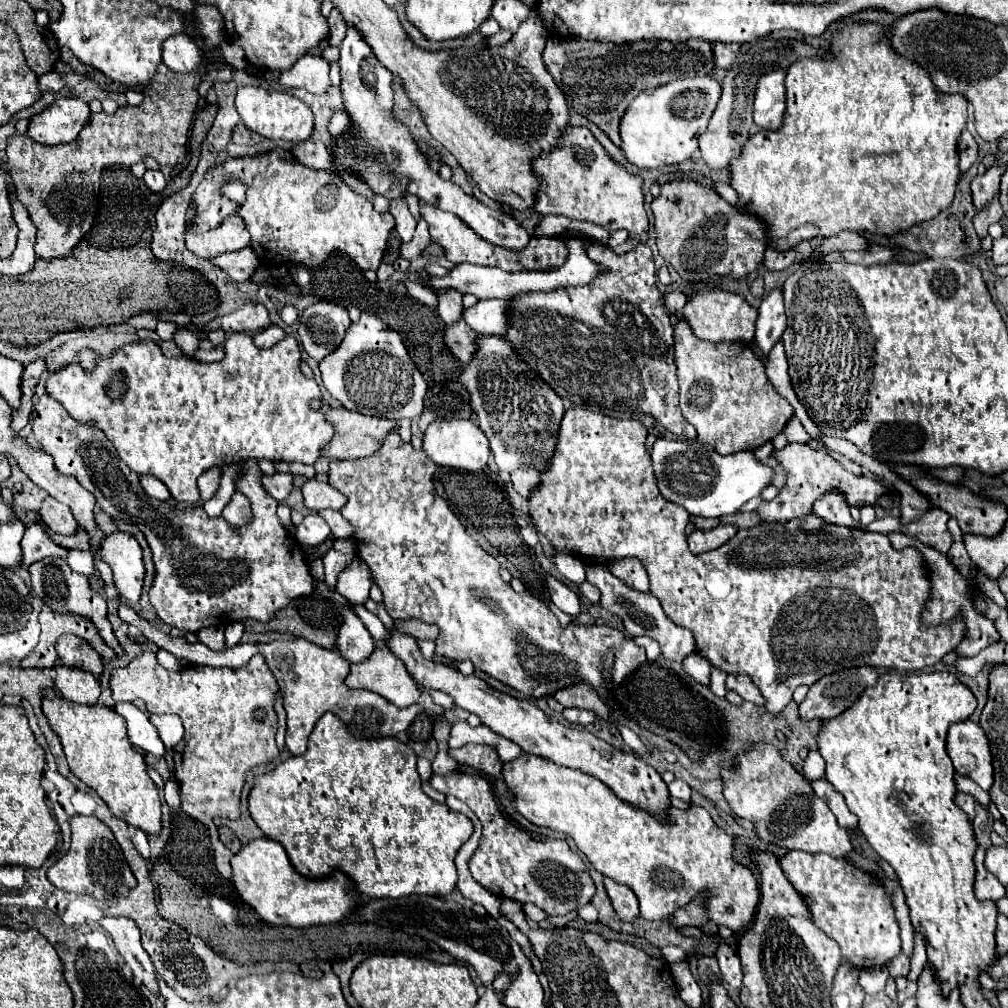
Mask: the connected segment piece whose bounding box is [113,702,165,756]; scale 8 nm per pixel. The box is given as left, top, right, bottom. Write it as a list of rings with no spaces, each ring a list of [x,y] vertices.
[[[117,702],[113,710],[125,718],[129,740],[135,748],[141,748],[153,756],[165,756],[165,744],[161,742],[159,730],[149,722],[147,714],[137,710],[133,702]]]

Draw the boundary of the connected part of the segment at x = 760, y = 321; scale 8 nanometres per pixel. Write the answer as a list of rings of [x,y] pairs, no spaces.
[[[781,288],[771,290],[761,306],[759,306],[759,318],[757,318],[757,332],[755,332],[755,342],[757,346],[769,354],[773,344],[781,338],[785,332],[785,306],[783,306],[783,292]]]

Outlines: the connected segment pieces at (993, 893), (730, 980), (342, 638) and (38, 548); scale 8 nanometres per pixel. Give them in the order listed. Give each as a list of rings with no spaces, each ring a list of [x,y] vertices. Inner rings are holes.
[[[977,848],[975,866],[977,866],[977,878],[975,878],[975,894],[977,894],[977,898],[997,902],[1001,896],[1005,896],[1005,886],[993,874],[989,874],[989,870],[985,868],[985,852],[983,852],[983,848]]]
[[[721,944],[719,950],[715,952],[717,960],[719,960],[719,968],[723,974],[723,980],[731,986],[731,988],[741,988],[743,984],[743,972],[741,972],[741,964],[739,964],[739,956],[727,946]]]
[[[343,610],[343,626],[339,630],[337,650],[351,664],[359,664],[377,650],[373,636],[351,610]]]
[[[45,524],[29,526],[21,540],[21,548],[23,548],[23,566],[29,566],[47,556],[67,558],[67,554],[69,554],[69,550],[65,546],[53,542],[49,532],[45,530]]]

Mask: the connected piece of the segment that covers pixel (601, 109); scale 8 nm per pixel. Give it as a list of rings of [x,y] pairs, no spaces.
[[[551,36],[543,52],[543,62],[547,72],[563,90],[565,98],[571,100],[573,110],[591,120],[597,128],[601,128],[617,146],[621,144],[621,116],[639,92],[663,86],[677,78],[707,76],[715,68],[713,44],[705,40],[689,40],[685,44],[673,44],[665,40],[643,40],[619,46],[603,42],[585,42],[579,38]]]

